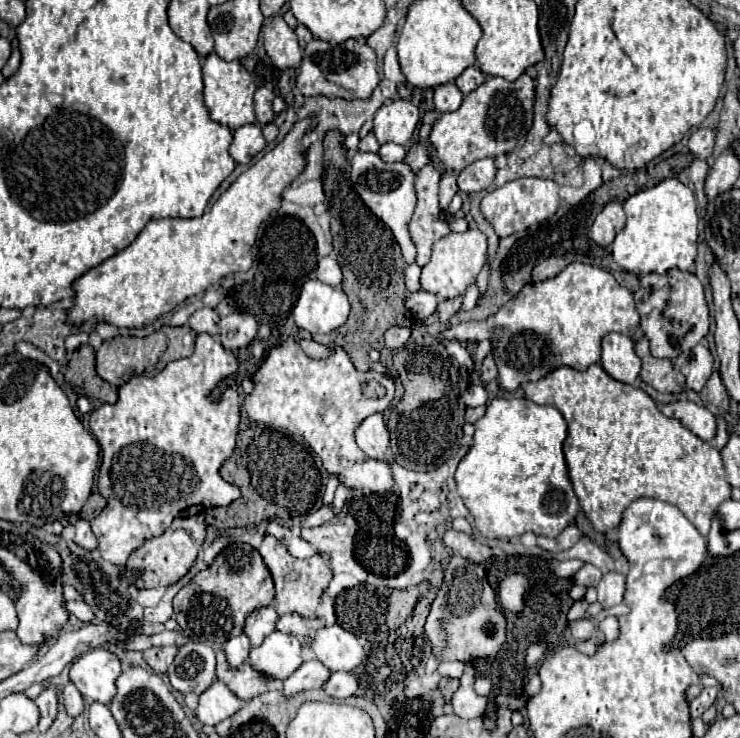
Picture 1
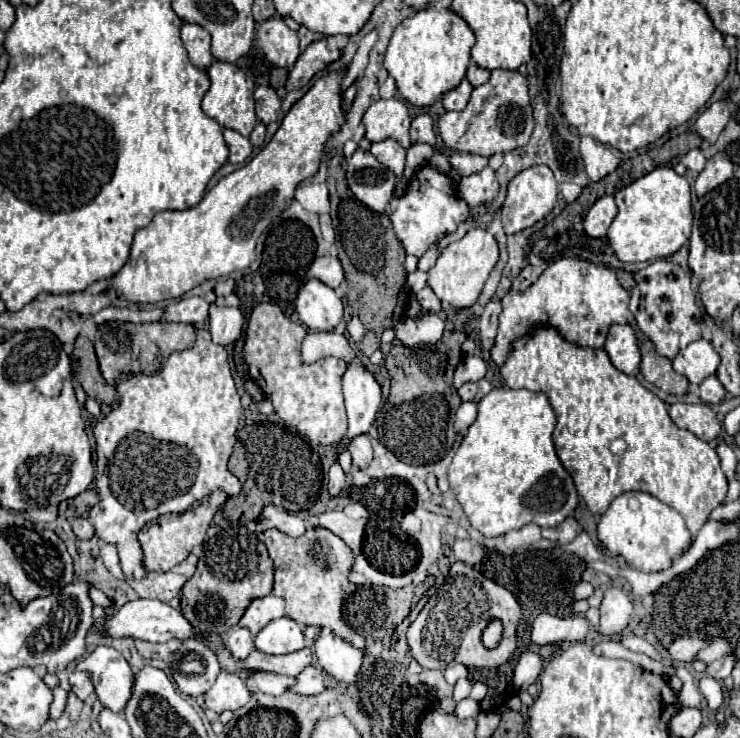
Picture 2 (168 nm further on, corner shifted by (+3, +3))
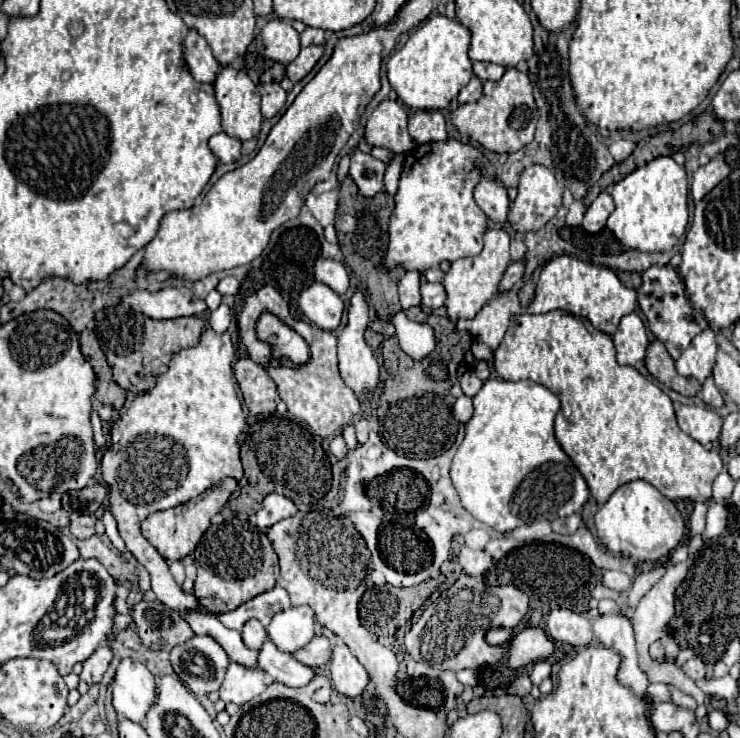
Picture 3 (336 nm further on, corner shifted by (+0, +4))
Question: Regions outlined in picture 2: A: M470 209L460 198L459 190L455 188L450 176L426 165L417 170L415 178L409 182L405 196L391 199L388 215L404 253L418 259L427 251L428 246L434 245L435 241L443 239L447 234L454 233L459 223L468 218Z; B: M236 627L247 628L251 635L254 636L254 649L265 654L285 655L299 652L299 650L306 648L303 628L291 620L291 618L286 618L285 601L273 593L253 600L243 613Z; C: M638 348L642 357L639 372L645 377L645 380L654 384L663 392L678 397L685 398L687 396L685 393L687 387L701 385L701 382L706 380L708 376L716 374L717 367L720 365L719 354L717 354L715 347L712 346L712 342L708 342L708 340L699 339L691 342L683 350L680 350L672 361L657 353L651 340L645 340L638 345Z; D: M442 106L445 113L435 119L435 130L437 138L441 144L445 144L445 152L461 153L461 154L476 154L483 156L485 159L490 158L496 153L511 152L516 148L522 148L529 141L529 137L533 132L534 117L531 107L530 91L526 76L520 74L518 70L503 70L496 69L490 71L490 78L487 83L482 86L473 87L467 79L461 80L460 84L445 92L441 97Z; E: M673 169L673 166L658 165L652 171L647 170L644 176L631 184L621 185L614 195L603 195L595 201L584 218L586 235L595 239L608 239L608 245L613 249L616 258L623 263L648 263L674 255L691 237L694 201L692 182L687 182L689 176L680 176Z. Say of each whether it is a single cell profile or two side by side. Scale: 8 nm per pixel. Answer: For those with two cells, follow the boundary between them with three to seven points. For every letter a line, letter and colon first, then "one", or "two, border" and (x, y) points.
A: one
B: two, border (285, 617), (278, 617), (269, 621), (254, 636)
C: two, border (672, 361), (672, 367), (682, 374), (691, 385)
D: two, border (474, 87), (462, 109), (446, 111)
E: two, border (614, 195), (613, 198), (617, 212), (608, 226), (605, 237)

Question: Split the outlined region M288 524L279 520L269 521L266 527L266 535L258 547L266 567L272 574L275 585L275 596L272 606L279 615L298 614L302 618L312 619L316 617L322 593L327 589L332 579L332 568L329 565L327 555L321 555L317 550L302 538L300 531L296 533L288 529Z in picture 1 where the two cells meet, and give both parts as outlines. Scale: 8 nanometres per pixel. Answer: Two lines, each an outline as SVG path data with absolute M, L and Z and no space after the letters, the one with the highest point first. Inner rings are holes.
M272 518L268 523L265 532L267 535L277 537L277 539L285 545L288 553L293 557L296 557L297 559L312 557L317 550L312 544L302 538L300 531L296 530L296 533L294 533L292 529L288 529L288 526L290 525Z
M266 534L263 538L264 540L257 550L262 555L270 574L272 574L275 585L272 606L274 606L279 615L295 613L302 618L315 618L322 593L327 589L328 583L332 579L333 571L330 568L328 556L316 552L307 559L297 559L288 553L285 545L277 537Z

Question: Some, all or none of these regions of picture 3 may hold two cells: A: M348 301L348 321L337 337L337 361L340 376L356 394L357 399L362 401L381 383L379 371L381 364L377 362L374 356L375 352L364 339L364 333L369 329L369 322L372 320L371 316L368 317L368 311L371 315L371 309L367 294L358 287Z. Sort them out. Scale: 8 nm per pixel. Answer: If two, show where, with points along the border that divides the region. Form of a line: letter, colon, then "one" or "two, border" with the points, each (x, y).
A: one

